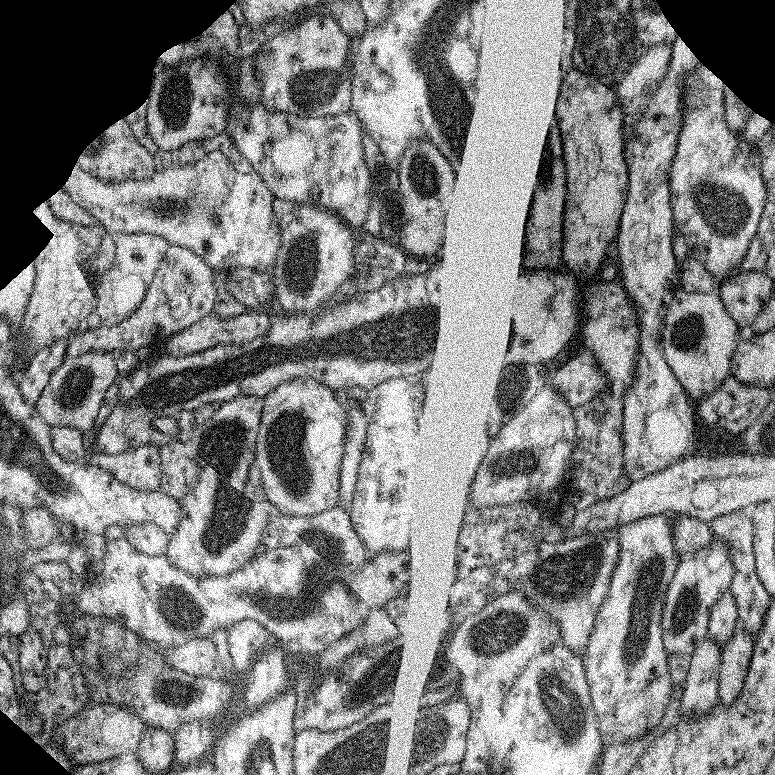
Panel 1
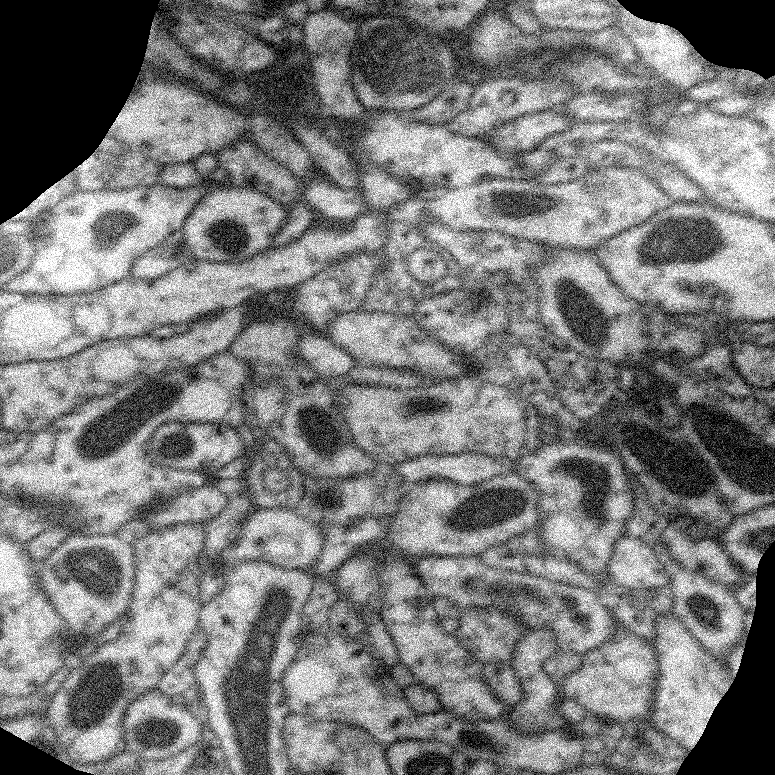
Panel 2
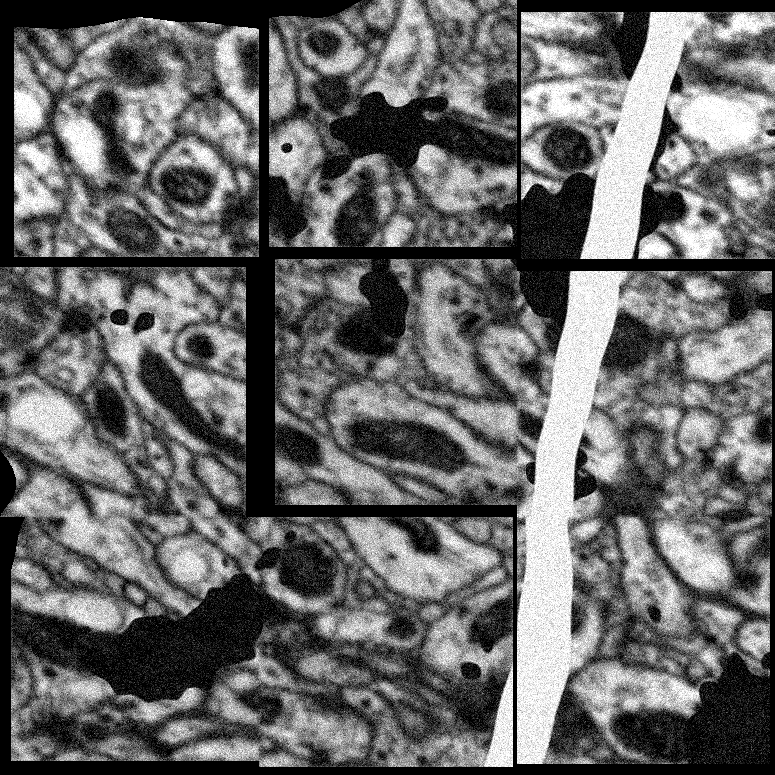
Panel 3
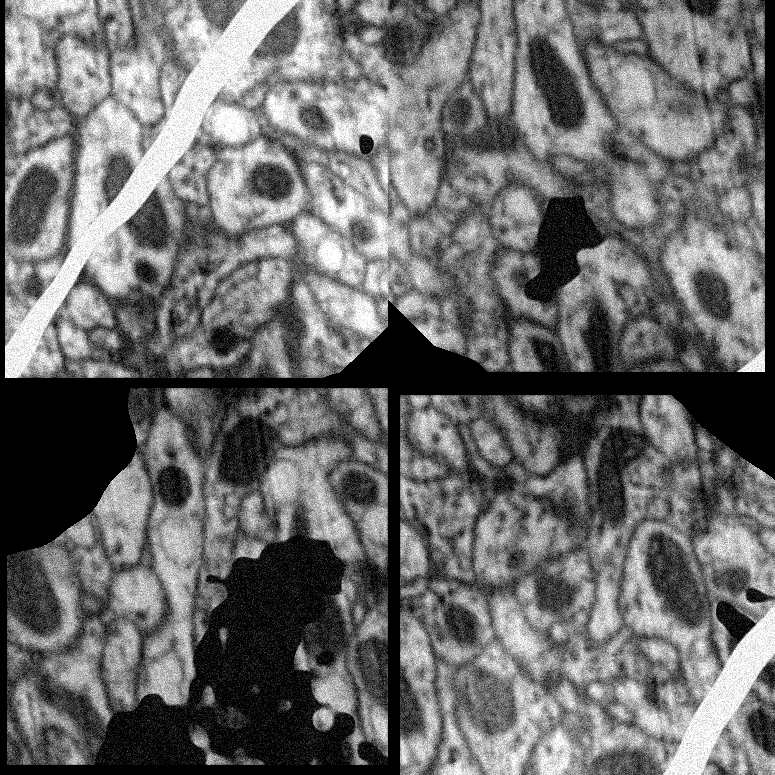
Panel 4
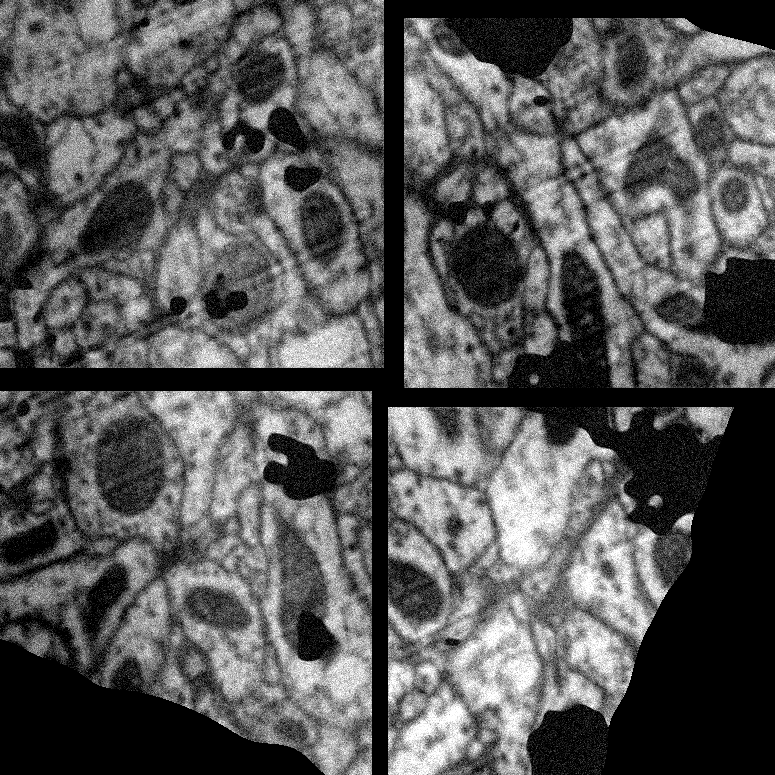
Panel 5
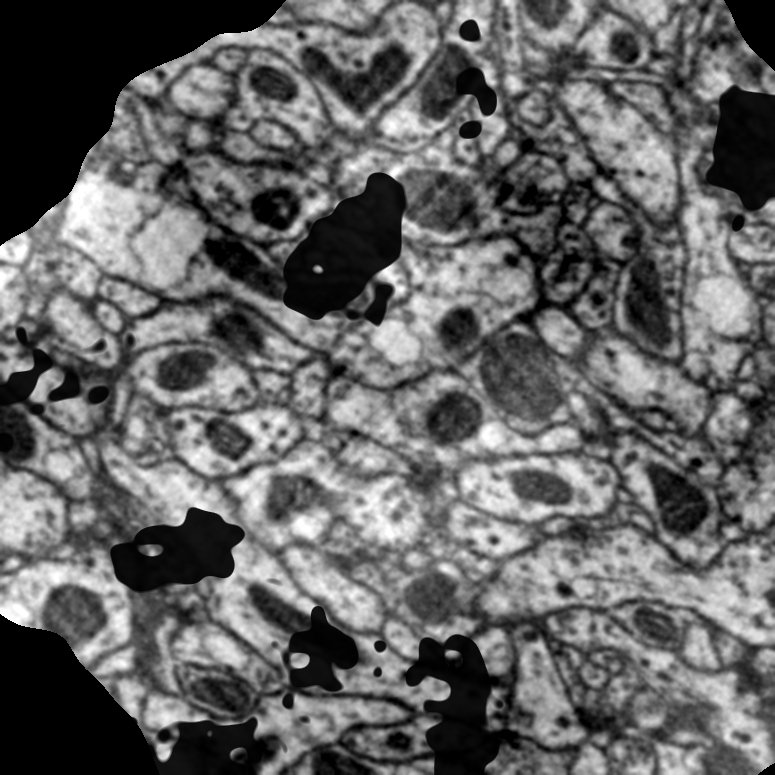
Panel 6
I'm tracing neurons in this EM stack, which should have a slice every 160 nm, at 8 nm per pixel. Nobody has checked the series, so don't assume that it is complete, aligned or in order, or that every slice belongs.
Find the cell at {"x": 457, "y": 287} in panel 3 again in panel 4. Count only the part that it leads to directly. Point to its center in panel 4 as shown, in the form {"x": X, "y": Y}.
{"x": 503, "y": 713}

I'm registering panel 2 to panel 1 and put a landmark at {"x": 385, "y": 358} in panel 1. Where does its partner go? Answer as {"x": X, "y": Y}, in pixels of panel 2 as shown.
{"x": 348, "y": 452}

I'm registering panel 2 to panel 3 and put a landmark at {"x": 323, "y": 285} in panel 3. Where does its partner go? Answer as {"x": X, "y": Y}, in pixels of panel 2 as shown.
{"x": 268, "y": 519}

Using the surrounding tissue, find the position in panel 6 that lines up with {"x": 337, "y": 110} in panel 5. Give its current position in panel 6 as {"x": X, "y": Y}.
{"x": 610, "y": 559}

